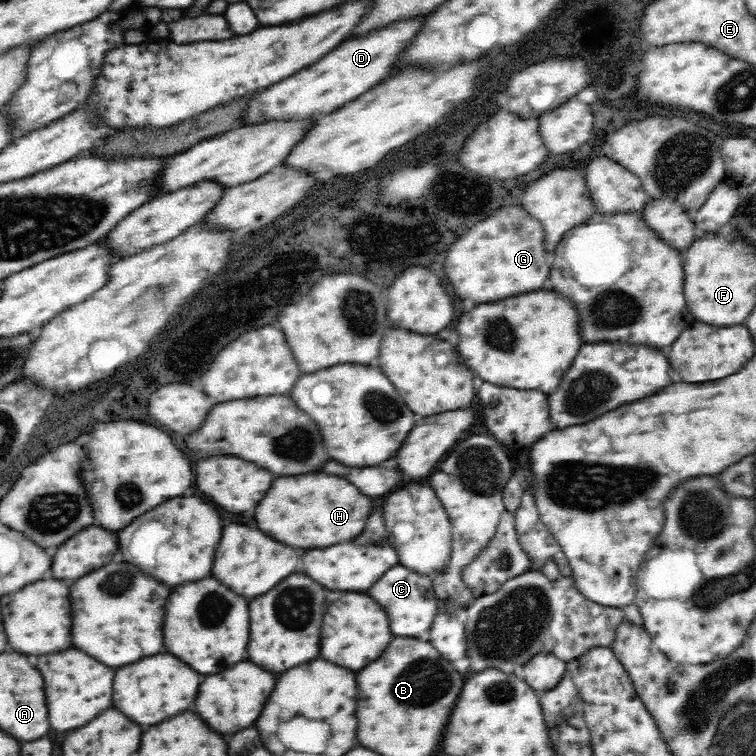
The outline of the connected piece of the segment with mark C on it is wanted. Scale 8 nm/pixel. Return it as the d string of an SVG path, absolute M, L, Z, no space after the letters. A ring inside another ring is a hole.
M398 564L384 573L380 580L370 588L370 596L384 606L390 618L390 628L394 636L420 636L424 638L435 616L439 613L439 596L435 593L432 578L420 574L408 566ZM410 610L410 612L408 612Z

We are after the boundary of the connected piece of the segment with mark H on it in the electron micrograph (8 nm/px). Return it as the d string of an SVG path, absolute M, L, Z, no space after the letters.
M300 474L274 480L274 486L270 486L266 498L258 504L254 518L264 534L288 546L326 548L362 534L370 510L372 500L362 496L346 478L332 474Z

